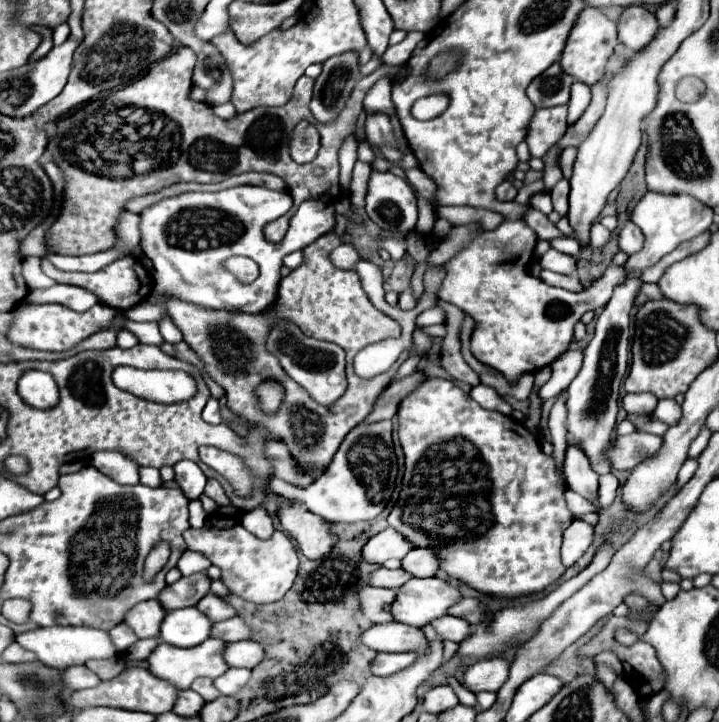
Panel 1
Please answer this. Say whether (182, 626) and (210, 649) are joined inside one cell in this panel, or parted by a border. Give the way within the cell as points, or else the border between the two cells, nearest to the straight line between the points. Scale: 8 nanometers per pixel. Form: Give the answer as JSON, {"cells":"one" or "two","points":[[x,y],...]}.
{"cells":"two","points":[[160,641],[171,644],[171,646],[178,646],[179,648],[192,648],[210,637]]}

